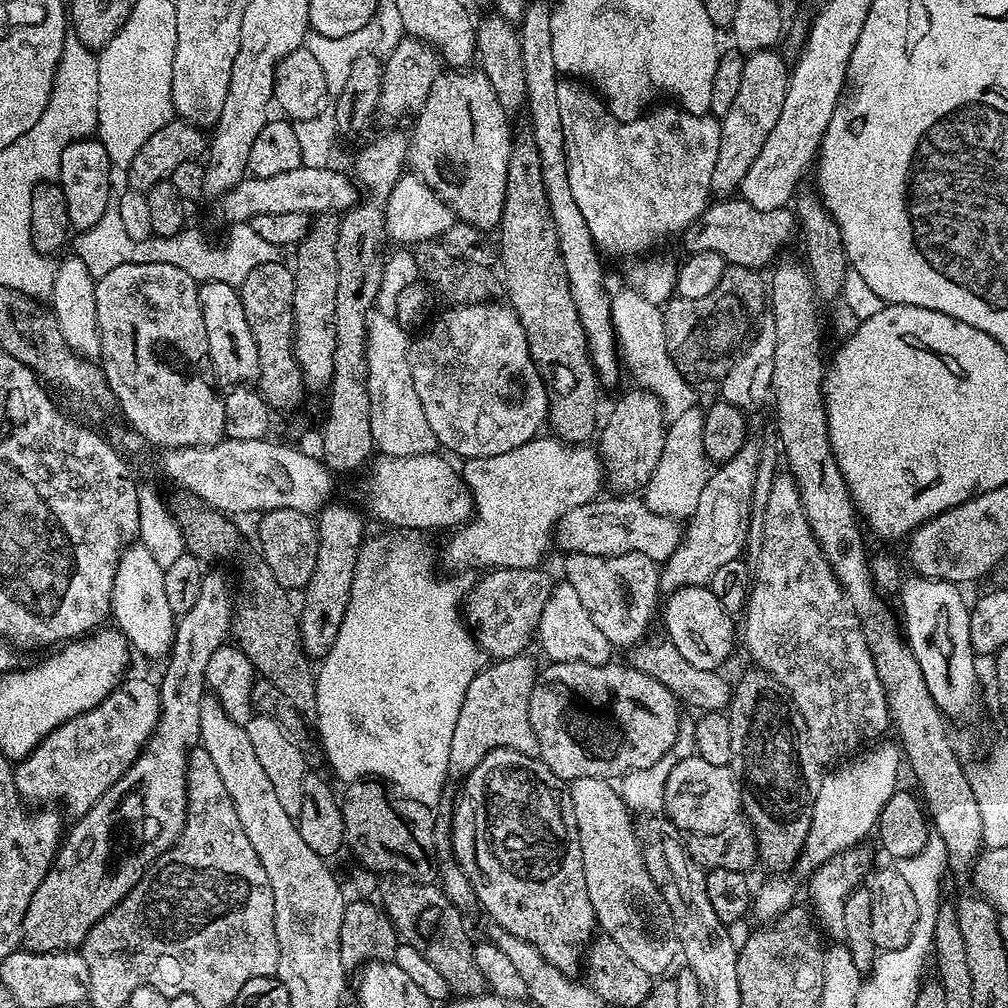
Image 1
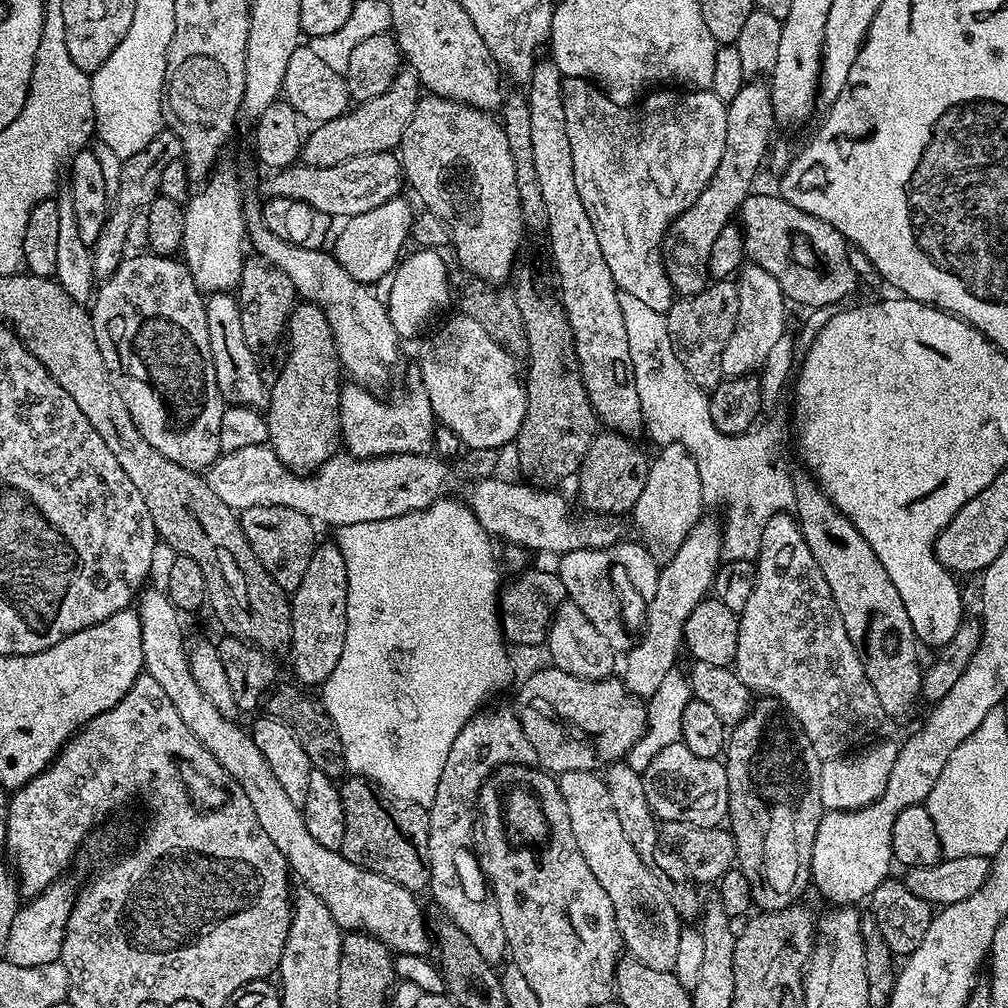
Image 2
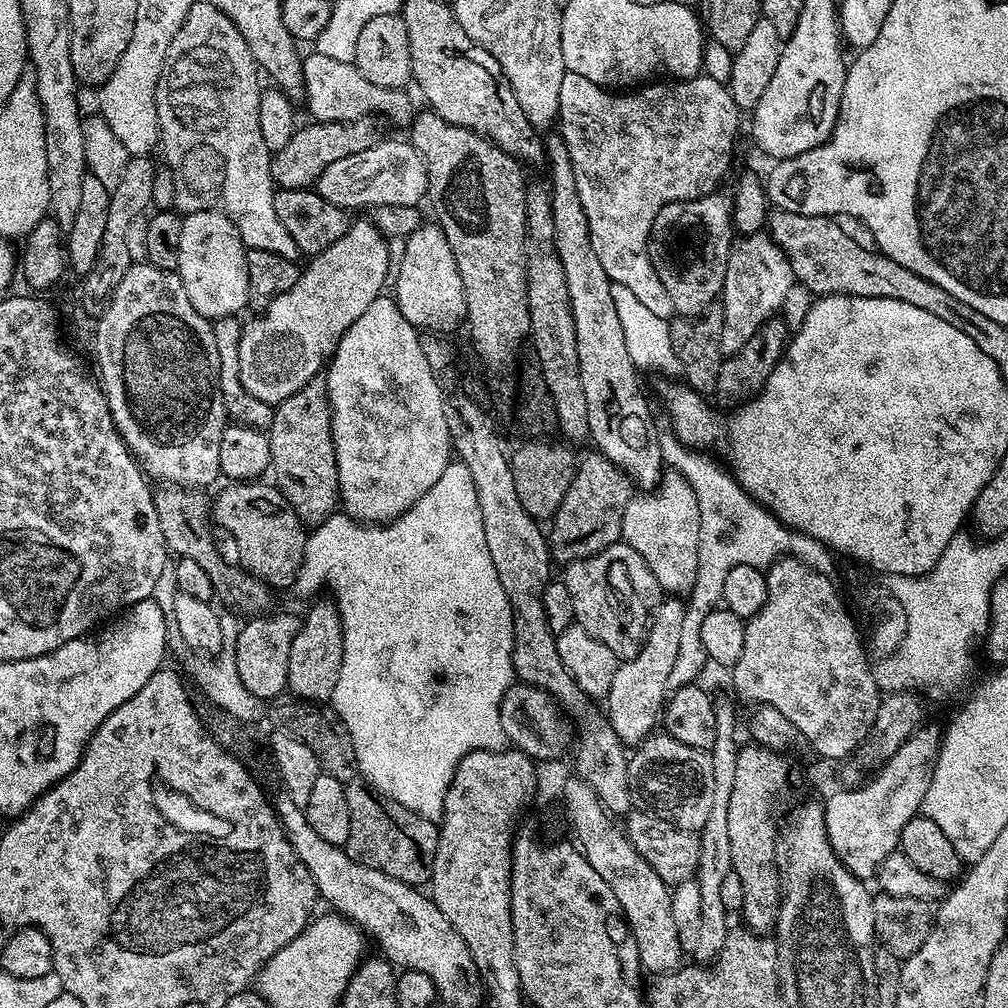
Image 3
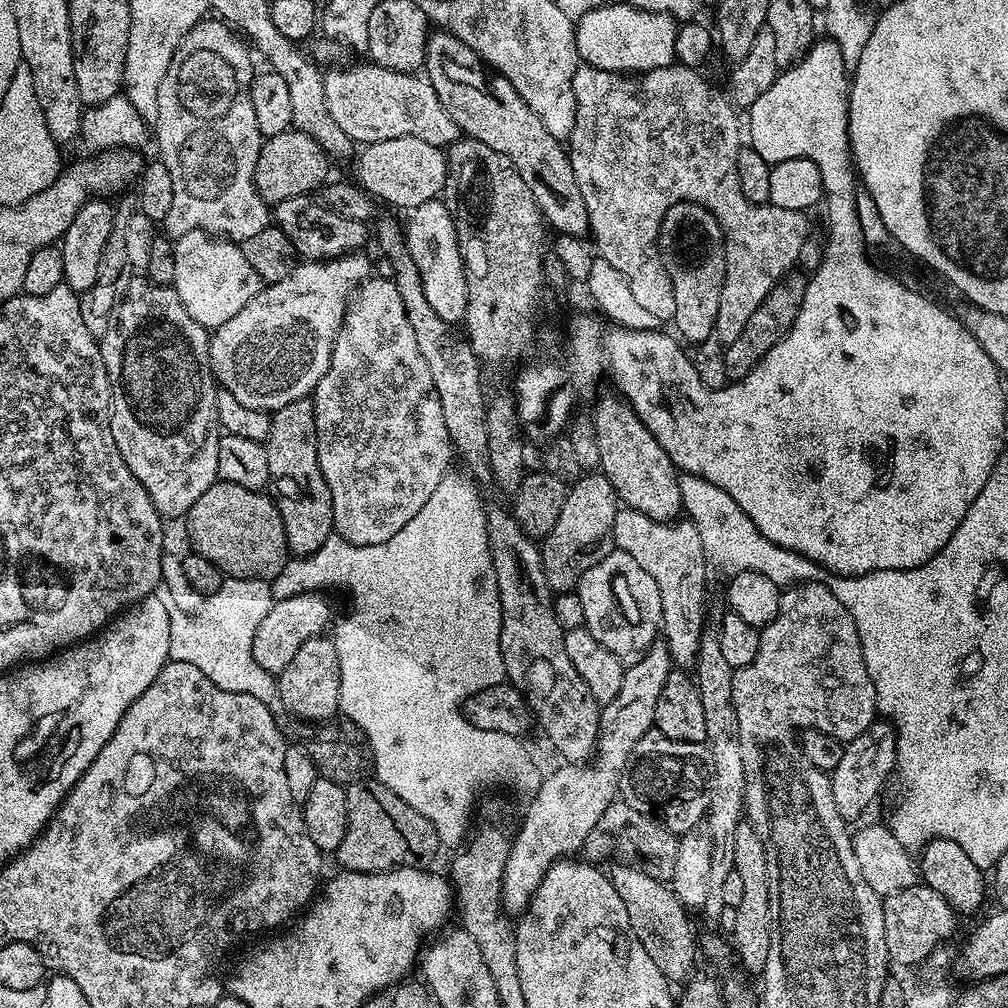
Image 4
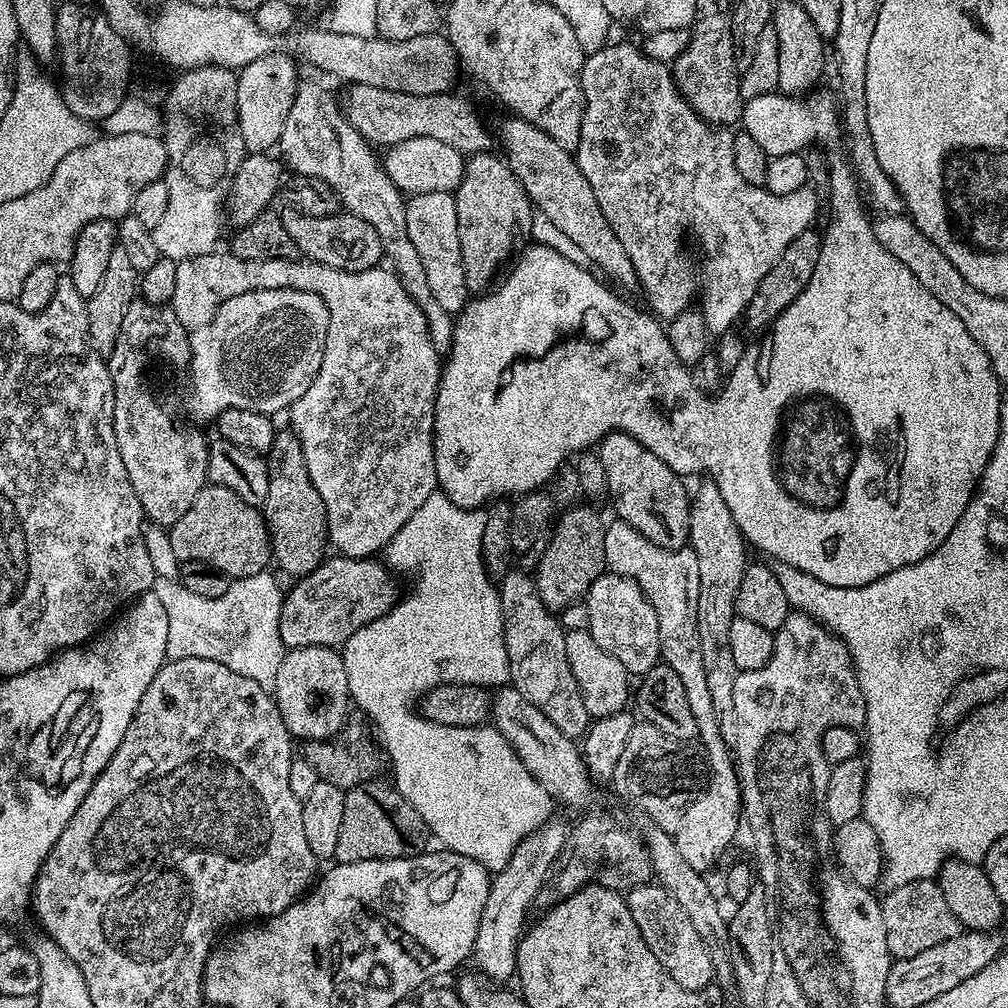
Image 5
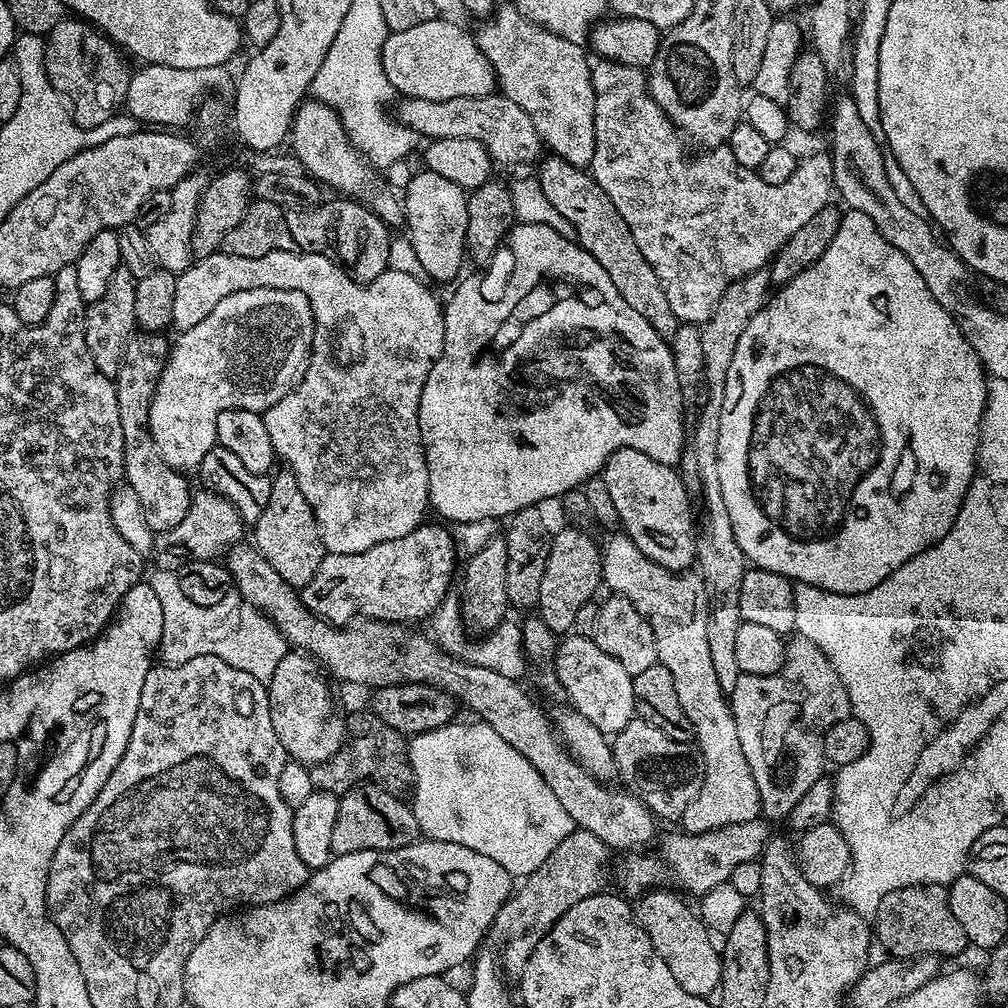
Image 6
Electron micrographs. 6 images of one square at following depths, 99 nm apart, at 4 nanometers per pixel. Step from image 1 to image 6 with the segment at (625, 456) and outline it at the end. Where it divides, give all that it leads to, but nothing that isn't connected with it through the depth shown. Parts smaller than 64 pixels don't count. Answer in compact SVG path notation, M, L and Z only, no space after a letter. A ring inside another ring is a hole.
M564 526L552 538L552 549L546 558L546 574L542 574L542 586L540 587L540 602L538 605L538 618L550 626L550 630L557 634L568 634L575 629L578 610L586 606L593 599L596 591L601 591L604 571L602 570L602 548L591 540L587 531L581 531L573 526Z

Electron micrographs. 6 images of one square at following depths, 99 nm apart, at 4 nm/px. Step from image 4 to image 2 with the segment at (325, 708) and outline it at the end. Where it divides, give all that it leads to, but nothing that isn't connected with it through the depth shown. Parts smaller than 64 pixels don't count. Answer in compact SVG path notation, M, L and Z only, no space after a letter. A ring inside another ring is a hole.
M335 542L317 543L310 566L306 569L306 578L302 578L302 586L298 586L298 590L290 596L292 672L301 685L320 686L326 678L330 678L330 674L334 674L334 666L338 666L338 658L342 658L342 646L346 646L347 593L346 558L342 550Z

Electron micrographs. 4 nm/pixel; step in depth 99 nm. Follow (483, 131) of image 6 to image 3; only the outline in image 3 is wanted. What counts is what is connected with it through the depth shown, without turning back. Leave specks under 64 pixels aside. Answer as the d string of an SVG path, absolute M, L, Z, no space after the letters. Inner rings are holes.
M312 50L303 57L304 62L304 98L308 104L308 112L316 122L346 122L357 120L363 116L385 116L396 124L411 125L414 119L412 100L407 91L399 88L383 88L374 86L362 74L355 64L338 62L338 58L326 58L326 54ZM377 112L377 113L376 113ZM380 115L380 116L379 116Z

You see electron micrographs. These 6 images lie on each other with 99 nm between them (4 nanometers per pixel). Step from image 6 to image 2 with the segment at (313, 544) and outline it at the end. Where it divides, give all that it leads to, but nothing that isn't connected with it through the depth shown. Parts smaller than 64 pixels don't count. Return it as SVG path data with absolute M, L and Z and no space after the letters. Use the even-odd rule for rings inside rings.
M297 303L288 318L288 361L280 377L271 381L268 417L268 444L291 472L311 474L337 455L340 435L340 389L342 365L330 330L330 322L319 306Z

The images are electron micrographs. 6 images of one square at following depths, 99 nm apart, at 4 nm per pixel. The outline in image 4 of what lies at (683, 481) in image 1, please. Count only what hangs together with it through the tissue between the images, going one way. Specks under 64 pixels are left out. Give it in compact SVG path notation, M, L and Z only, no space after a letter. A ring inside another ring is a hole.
M621 507L614 518L612 542L619 551L635 558L638 566L642 566L642 570L658 582L658 594L662 594L660 622L663 643L667 644L677 669L691 669L696 663L700 638L706 629L704 587L710 575L698 526L687 518L677 518L671 522L655 520L633 508Z

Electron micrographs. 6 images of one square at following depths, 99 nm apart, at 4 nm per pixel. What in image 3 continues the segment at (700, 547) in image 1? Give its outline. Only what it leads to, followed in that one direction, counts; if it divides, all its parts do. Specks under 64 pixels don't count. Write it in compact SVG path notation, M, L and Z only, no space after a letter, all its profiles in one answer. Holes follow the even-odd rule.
M680 598L661 599L658 607L651 609L652 625L636 650L636 656L623 661L614 674L614 683L606 697L606 715L614 734L625 745L638 746L653 733L661 719L664 705L670 695L670 669L674 667L678 655L678 645L682 635L682 618L685 601Z

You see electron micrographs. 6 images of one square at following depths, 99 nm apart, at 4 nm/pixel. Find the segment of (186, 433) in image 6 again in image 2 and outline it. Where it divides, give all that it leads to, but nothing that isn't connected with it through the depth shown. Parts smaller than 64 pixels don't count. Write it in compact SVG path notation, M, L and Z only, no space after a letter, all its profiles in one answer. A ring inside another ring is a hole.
M397 198L382 206L374 206L374 210L366 210L366 214L347 217L343 221L344 229L336 236L336 261L350 278L369 286L375 285L383 276L389 275L401 259L404 243L407 245L410 240L413 215L414 208L404 198Z

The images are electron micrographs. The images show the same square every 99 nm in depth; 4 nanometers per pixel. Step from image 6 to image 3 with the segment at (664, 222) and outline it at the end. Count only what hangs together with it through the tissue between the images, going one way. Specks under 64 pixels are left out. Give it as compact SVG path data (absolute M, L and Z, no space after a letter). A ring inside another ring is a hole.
M565 71L562 78L562 90L558 90L560 114L558 117L558 134L566 142L566 150L570 154L570 162L574 166L574 182L578 182L578 198L582 198L582 210L586 210L586 222L590 222L590 246L594 246L594 254L598 254L598 262L602 262L602 270L613 282L628 280L628 264L640 264L648 252L640 252L640 244L648 244L650 226L654 226L654 218L658 218L658 210L675 200L693 200L699 196L707 196L717 187L716 184L728 172L732 164L732 147L736 144L736 131L740 128L742 109L728 93L728 85L715 81L711 76L701 74L691 76L688 80L667 82L648 82L635 90L617 94L607 88L600 88L590 78L582 78L582 74ZM758 231L745 235L743 238L745 240L737 239L733 243L732 253L728 256L728 269L724 279L724 291L722 293L724 325L722 326L722 346L720 347L724 356L733 356L738 350L742 350L742 346L746 346L746 342L750 342L750 338L754 338L754 334L758 334L762 325L779 313L776 311L783 306L784 299L791 294L792 284L794 285L790 262L783 250L772 241L771 235Z

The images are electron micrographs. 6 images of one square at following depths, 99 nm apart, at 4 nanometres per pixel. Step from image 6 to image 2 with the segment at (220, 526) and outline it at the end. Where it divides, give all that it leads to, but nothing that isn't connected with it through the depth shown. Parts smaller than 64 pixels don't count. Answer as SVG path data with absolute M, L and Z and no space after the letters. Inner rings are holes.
M250 506L239 513L239 518L242 530L262 566L266 566L284 592L296 592L298 586L302 586L302 578L306 578L306 569L318 543L318 528L314 521L286 506Z

